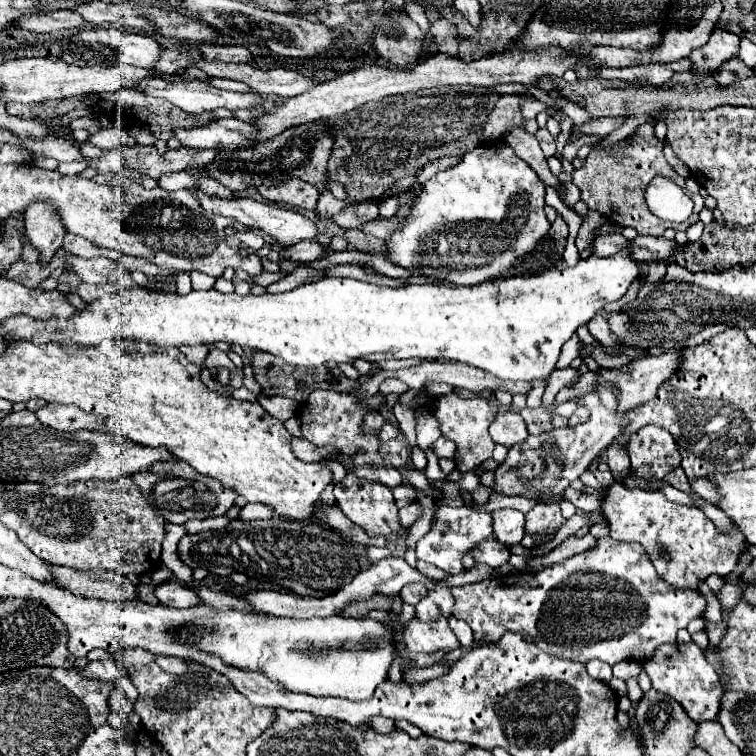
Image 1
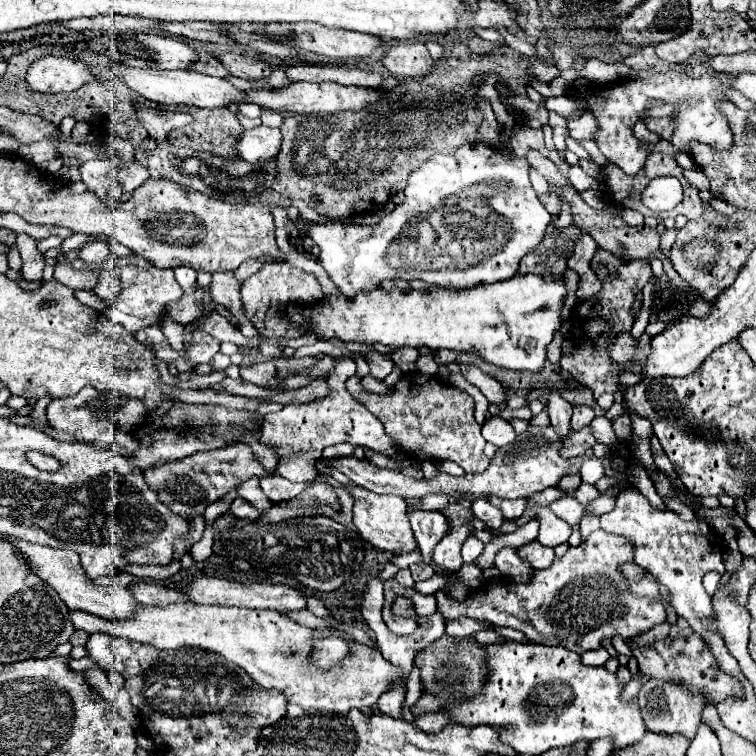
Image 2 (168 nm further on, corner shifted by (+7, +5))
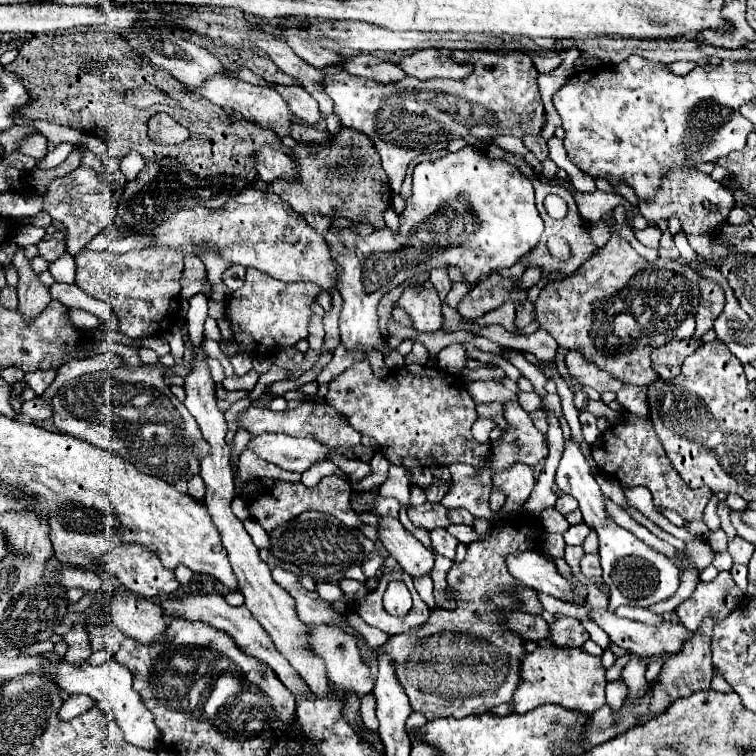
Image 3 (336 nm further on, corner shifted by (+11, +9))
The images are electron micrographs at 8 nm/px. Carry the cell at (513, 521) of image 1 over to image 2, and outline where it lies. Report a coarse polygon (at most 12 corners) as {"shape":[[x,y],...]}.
{"shape":[[492,496],[490,502],[502,510],[504,520],[522,516],[528,500],[504,500]]}

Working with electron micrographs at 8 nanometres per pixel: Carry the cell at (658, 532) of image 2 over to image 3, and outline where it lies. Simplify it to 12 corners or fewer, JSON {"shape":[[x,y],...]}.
{"shape":[[708,540],[686,542],[670,556],[680,574],[684,558],[700,574],[714,560]]}

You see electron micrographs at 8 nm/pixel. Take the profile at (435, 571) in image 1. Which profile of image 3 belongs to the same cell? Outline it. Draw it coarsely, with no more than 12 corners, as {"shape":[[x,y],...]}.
{"shape":[[420,576],[414,586],[420,598],[432,608],[434,586],[430,576]]}

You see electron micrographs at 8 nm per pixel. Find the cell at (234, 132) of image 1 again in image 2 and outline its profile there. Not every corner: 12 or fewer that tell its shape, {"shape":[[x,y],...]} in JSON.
{"shape":[[278,128],[246,130],[236,144],[240,158],[256,164],[276,158]]}

